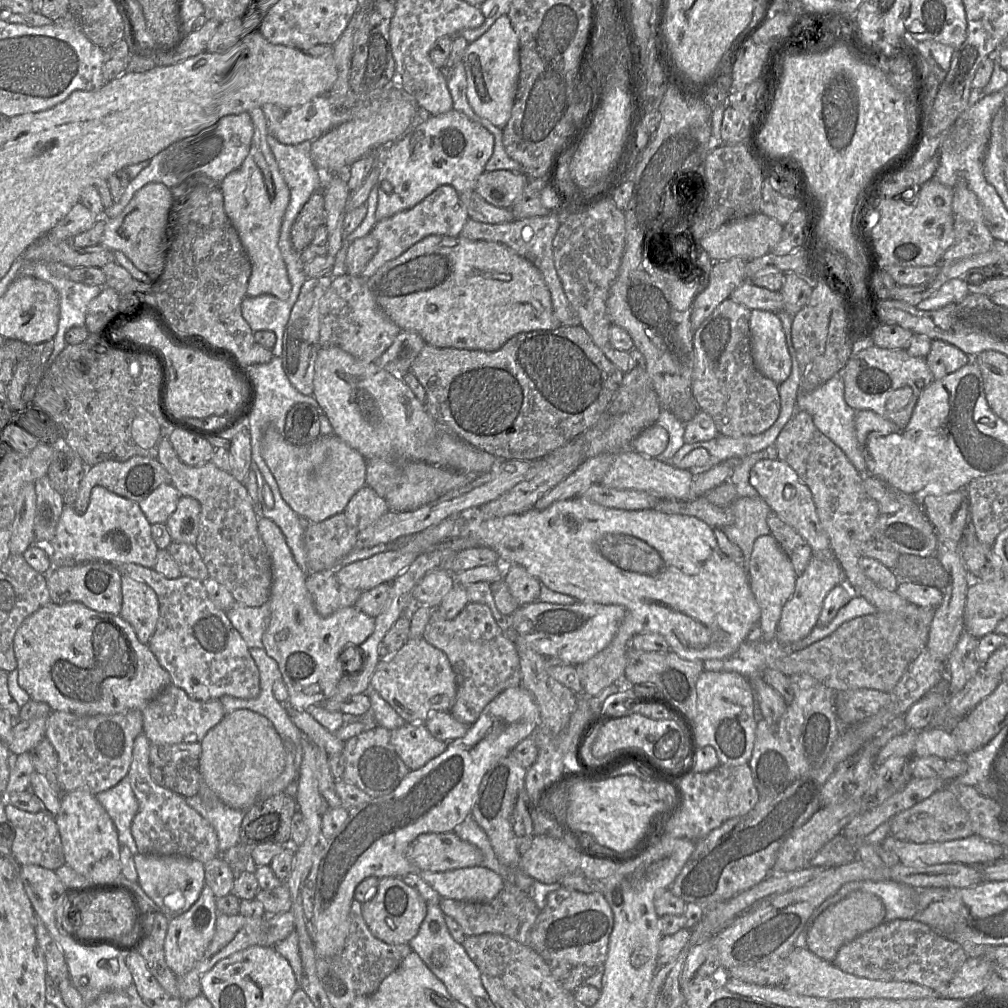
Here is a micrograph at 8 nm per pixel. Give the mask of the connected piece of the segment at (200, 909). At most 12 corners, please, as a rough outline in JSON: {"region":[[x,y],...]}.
{"region":[[205,885],[188,911],[169,920],[163,949],[177,977],[197,964],[218,915]]}

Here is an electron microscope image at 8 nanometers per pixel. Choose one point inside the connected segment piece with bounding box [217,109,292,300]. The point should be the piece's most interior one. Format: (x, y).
(255, 197)

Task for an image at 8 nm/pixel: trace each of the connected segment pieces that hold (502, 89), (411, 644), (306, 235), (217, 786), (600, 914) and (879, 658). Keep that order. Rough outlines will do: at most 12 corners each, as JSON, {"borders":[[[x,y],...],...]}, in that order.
{"borders":[[[507,15],[468,44],[466,94],[480,118],[503,129],[520,72]],[[423,637],[381,658],[371,678],[407,723],[450,712],[448,657]],[[314,192],[291,228],[298,254],[324,221],[324,194]],[[235,710],[201,741],[201,780],[247,810],[286,764],[266,717]],[[602,893],[547,895],[529,946],[548,964],[603,966],[613,920]],[[936,607],[856,617],[782,658],[832,691],[891,692]]]}

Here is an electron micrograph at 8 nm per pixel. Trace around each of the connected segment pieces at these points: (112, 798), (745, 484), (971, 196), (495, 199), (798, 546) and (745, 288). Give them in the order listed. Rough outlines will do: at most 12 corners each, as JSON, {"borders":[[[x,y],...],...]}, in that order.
{"borders":[[[128,777],[95,795],[111,817],[120,846],[138,854],[131,824],[138,801]],[[769,446],[734,463],[729,481],[738,498],[759,496],[749,483],[752,467],[777,459]],[[965,179],[953,187],[954,241],[942,262],[993,243],[981,204]],[[509,170],[484,171],[475,192],[511,208],[529,178]],[[771,512],[767,524],[800,576],[812,557],[809,544]],[[745,280],[730,298],[750,310],[784,310],[780,291]]]}

